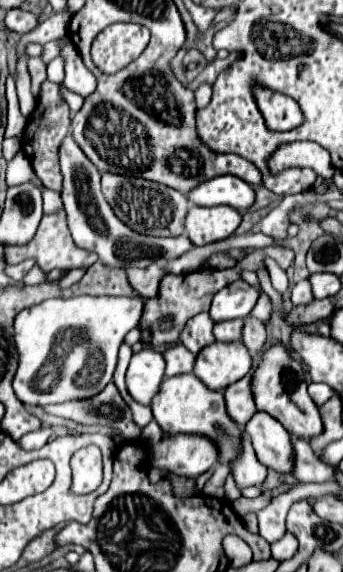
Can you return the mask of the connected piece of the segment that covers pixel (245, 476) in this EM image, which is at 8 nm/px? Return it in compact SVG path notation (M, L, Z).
M244 436L242 452L240 452L240 458L236 460L236 464L232 468L232 476L238 484L238 488L262 486L266 476L268 476L268 468L264 468L264 464L260 464L260 460L256 458L248 436Z

